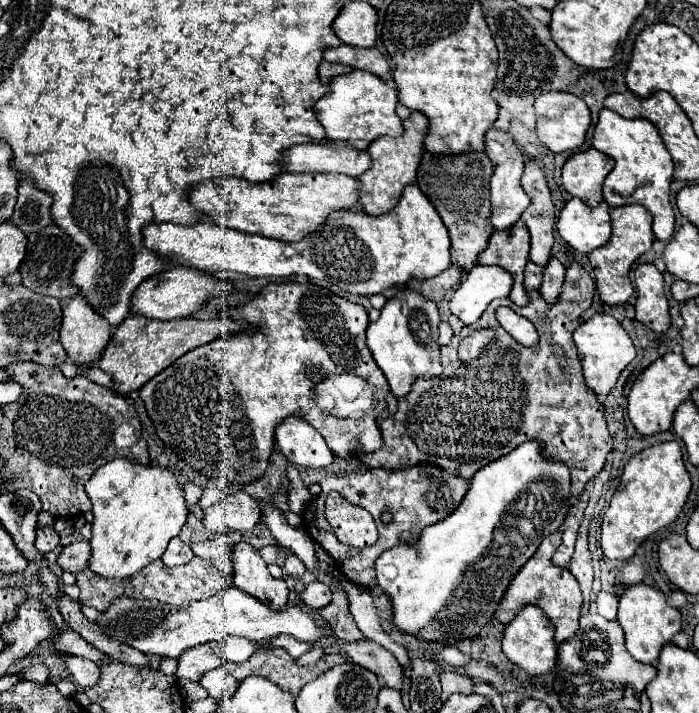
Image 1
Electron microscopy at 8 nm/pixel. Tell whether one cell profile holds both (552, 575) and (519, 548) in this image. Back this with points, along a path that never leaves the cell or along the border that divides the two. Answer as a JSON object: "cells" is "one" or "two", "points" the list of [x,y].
{"cells":"two","points":[[500,603],[515,575],[518,575],[519,571],[527,564],[527,561],[530,561],[531,557],[535,556],[543,539],[561,529]]}

